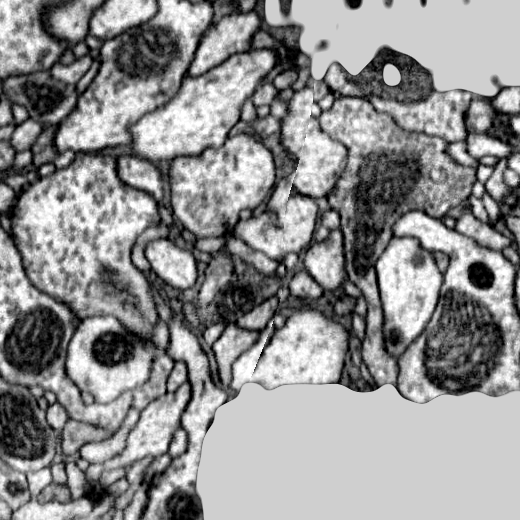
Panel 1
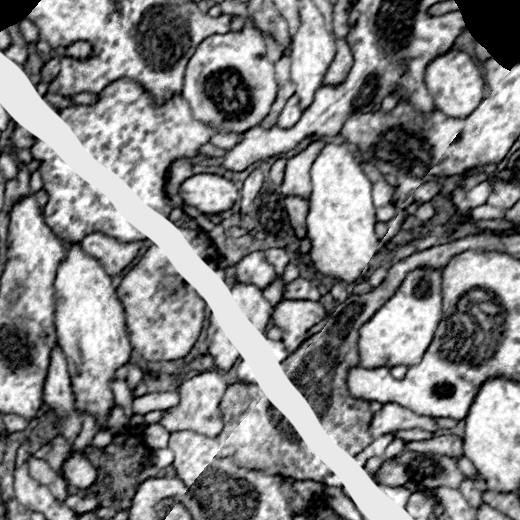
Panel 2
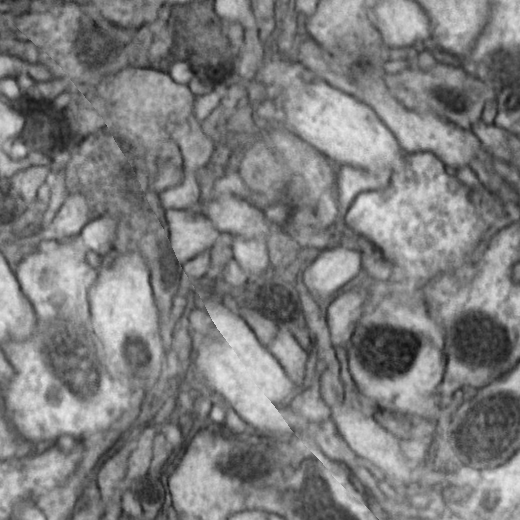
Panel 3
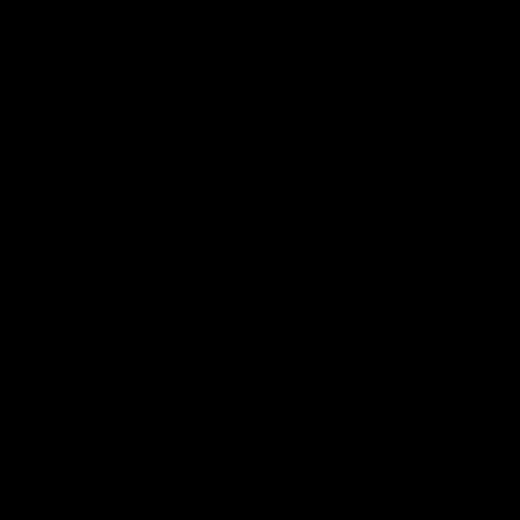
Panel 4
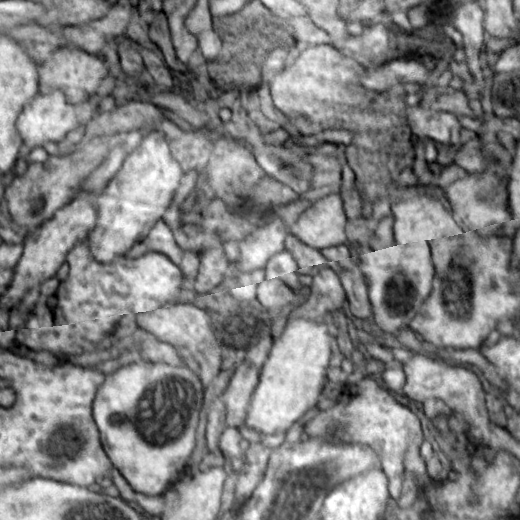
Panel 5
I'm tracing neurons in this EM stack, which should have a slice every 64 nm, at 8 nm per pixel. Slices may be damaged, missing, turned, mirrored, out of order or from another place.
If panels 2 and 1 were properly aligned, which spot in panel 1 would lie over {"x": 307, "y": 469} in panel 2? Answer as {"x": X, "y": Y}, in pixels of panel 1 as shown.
{"x": 439, "y": 147}

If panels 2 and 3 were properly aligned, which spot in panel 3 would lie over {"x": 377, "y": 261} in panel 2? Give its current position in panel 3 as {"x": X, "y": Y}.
{"x": 185, "y": 330}

